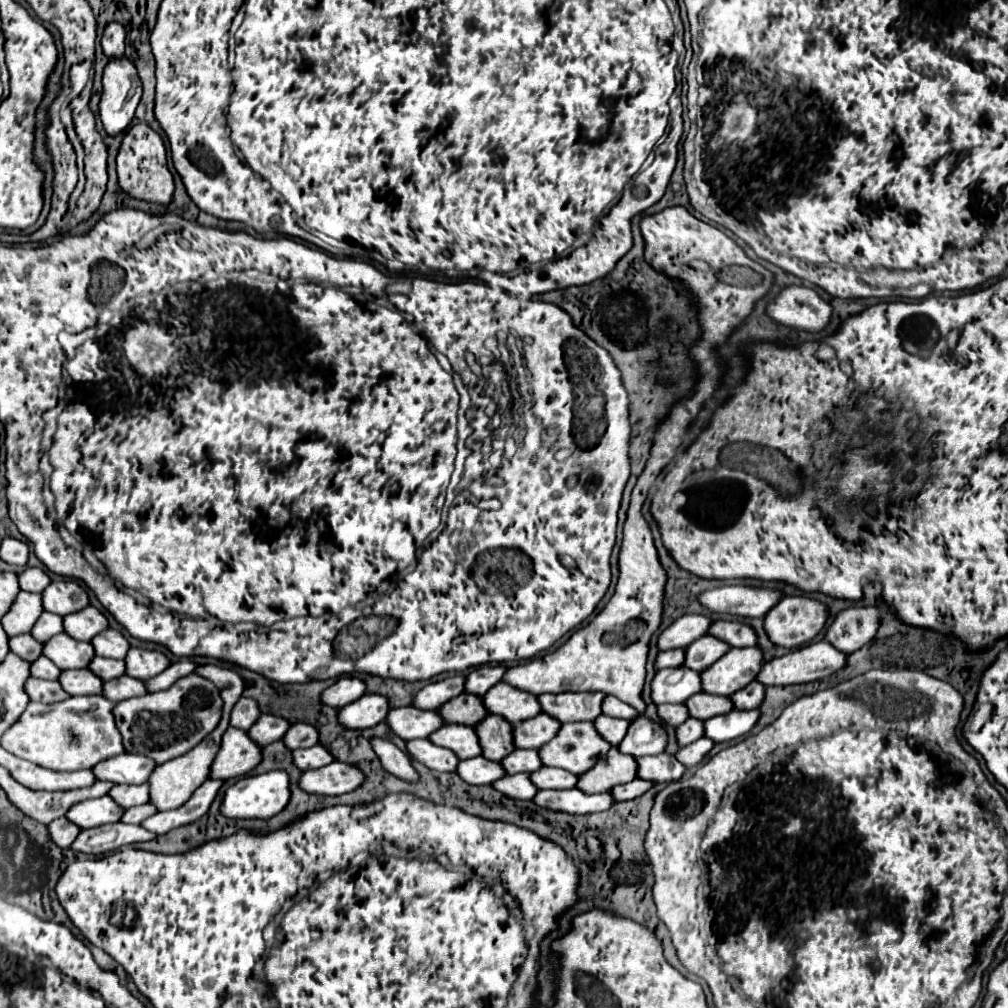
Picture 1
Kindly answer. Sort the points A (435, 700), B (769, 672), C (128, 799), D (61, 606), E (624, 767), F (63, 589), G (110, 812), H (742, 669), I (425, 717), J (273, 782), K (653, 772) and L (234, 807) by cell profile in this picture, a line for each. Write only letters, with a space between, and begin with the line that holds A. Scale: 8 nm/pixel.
A
B
C
D F
E
G
H
I
J L
K

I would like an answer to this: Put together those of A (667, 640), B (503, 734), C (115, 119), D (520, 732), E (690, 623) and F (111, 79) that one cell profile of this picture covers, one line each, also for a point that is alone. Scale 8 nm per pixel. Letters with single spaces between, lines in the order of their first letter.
A E
B
C F
D

